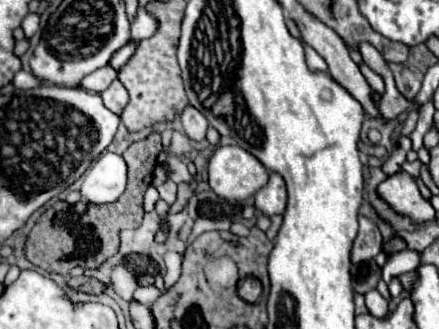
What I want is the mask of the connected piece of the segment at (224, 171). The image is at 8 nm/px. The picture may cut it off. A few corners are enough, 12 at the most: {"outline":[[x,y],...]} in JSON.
{"outline":[[220,146],[208,184],[220,198],[246,200],[268,180],[240,146]]}

